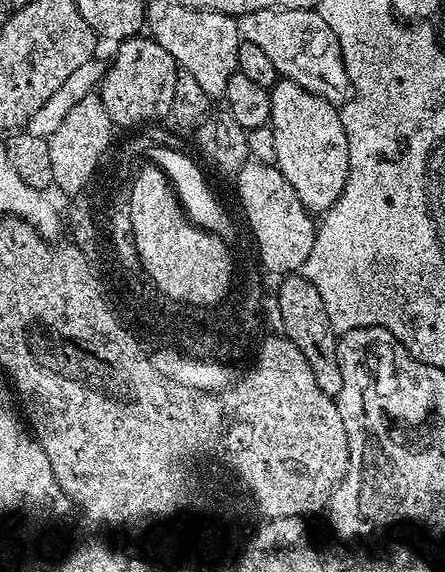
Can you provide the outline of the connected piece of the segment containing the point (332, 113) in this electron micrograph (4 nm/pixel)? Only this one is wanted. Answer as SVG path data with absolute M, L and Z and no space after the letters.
M280 80L270 87L273 140L277 144L275 165L293 184L301 204L312 215L322 215L339 199L349 176L349 140L336 103L325 100L301 84Z

